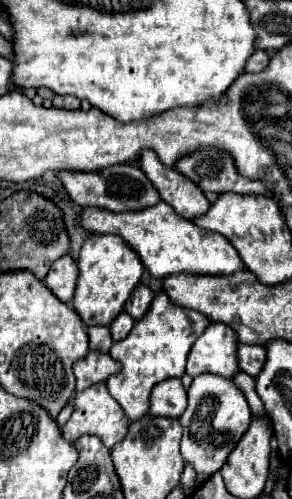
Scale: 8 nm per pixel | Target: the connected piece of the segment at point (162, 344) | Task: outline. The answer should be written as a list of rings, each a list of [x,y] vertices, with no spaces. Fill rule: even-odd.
[[[160,292],[152,300],[146,316],[142,316],[142,320],[134,324],[132,332],[124,340],[114,342],[114,346],[110,348],[110,356],[122,362],[122,370],[112,374],[106,380],[106,386],[132,422],[140,420],[148,412],[150,390],[154,388],[154,384],[168,378],[182,378],[186,358],[198,336],[202,336],[208,326],[210,320],[206,316],[174,304],[166,292]]]

